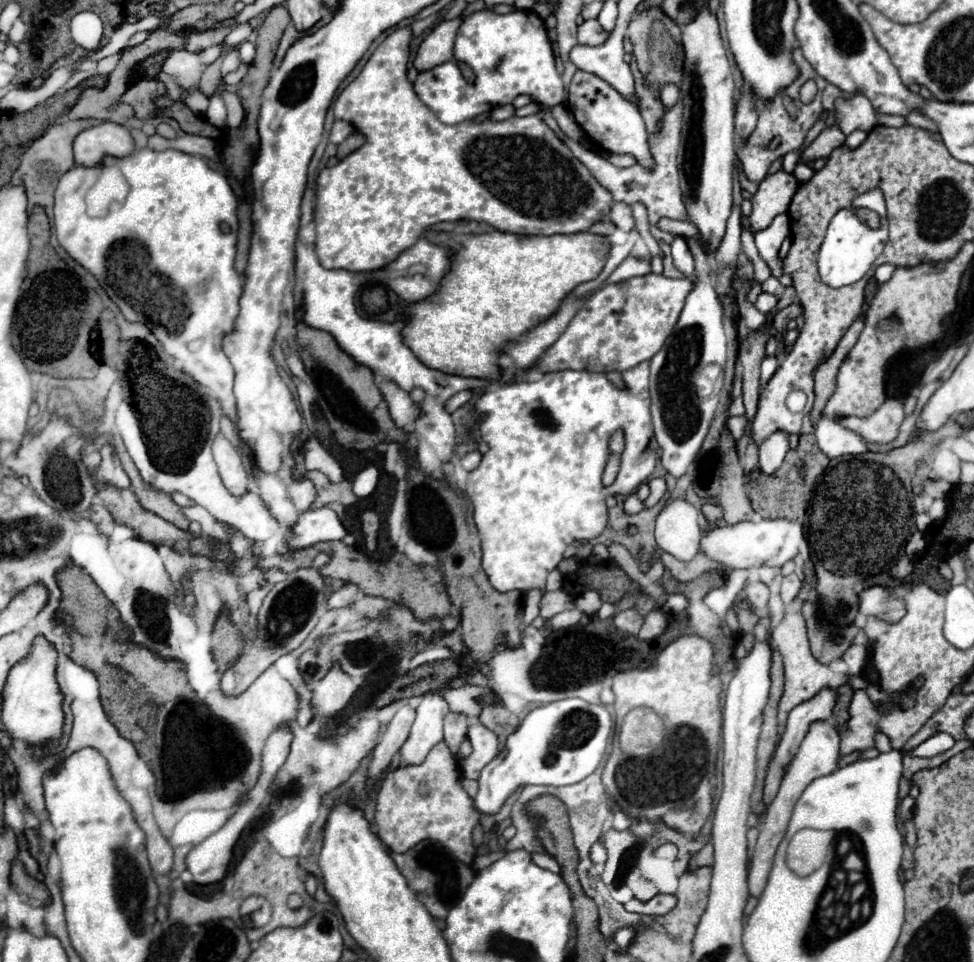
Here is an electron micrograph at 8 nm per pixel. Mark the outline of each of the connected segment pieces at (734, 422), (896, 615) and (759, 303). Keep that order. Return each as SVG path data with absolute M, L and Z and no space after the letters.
M744 416L728 418L728 428L730 428L734 440L740 440L740 436L744 436L744 428L746 426L748 426L748 420L744 420Z
M874 586L874 588L862 590L860 612L866 616L874 614L888 622L898 622L906 610L904 610L904 602L900 598L888 594L886 588L882 588L882 586Z
M762 292L760 296L758 296L758 300L754 302L754 306L762 312L762 314L768 314L768 312L772 312L774 308L776 308L776 296L772 296L772 294L766 294L766 292Z

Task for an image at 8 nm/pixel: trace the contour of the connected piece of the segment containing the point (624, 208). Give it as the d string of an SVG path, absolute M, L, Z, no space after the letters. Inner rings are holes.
M614 204L610 214L608 214L610 222L614 222L620 230L632 230L634 228L634 218L632 218L632 208L628 204Z

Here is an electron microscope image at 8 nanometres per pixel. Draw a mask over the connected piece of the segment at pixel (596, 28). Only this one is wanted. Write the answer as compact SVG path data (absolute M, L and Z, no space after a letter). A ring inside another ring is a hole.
M586 20L582 26L578 26L578 44L588 44L588 46L600 46L606 42L608 34L600 28L598 20Z

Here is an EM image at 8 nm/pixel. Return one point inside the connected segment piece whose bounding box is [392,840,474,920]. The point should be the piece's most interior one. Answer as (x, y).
(440, 880)

